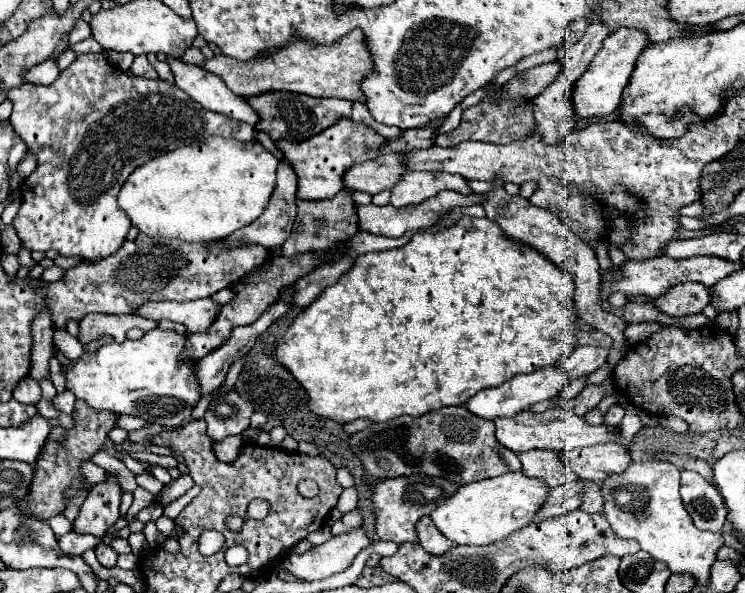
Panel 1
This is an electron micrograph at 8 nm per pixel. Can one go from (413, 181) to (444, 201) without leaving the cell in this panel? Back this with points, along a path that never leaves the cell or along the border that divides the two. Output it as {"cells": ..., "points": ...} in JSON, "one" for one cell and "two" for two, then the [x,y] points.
{"cells":"two","points":[[402,207],[421,204],[421,202],[434,198],[439,192],[444,192],[445,190],[454,190],[463,194],[470,194],[470,191]]}

